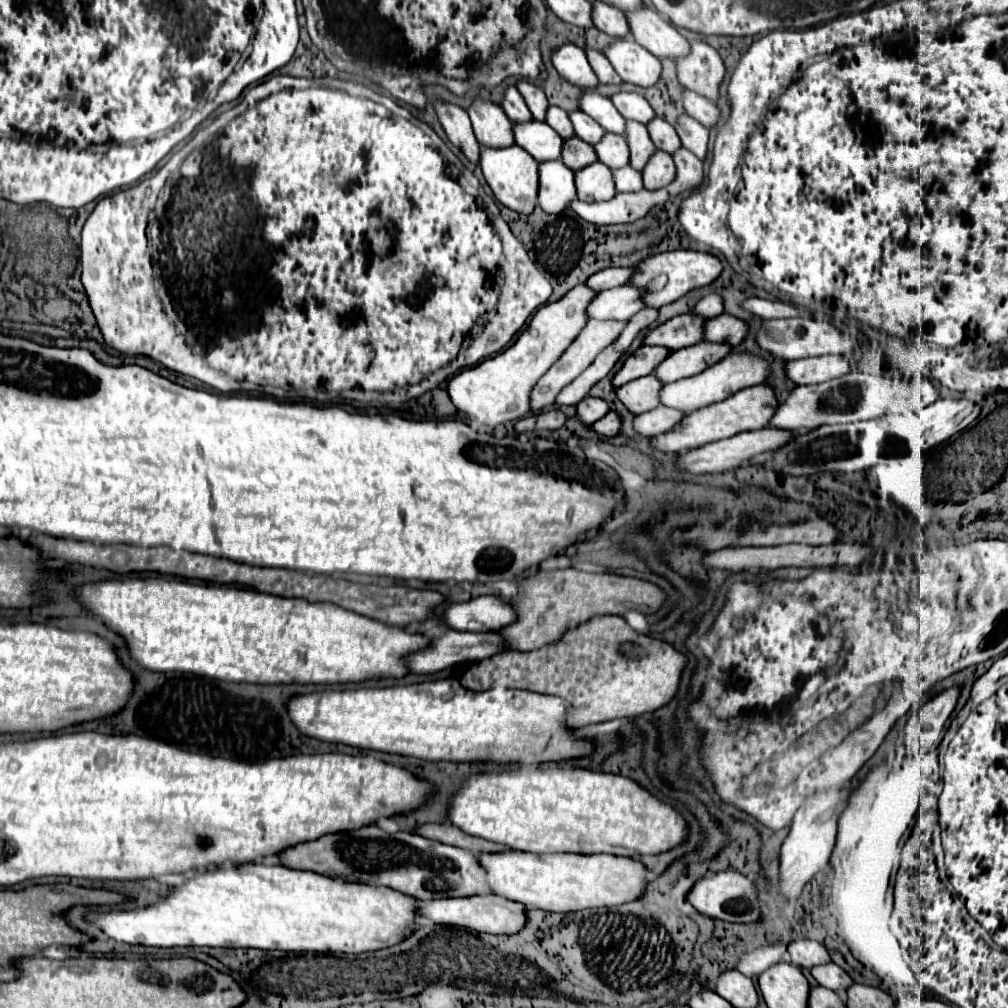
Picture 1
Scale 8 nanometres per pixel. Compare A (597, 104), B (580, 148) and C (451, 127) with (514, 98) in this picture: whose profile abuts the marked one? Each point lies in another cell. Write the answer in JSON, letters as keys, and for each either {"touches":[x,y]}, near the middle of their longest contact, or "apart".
{"A":"apart","B":"apart","C":"apart"}

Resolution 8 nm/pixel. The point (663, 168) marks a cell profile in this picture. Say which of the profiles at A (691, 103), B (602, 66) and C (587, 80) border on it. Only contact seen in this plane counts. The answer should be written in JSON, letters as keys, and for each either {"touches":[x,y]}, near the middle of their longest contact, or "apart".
{"A":"apart","B":"apart","C":"apart"}

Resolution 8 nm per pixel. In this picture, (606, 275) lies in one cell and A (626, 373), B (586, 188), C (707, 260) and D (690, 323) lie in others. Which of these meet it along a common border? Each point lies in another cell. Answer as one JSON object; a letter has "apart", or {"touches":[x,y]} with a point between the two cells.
{"A":"apart","B":"apart","C":{"touches":[629,276]},"D":"apart"}

